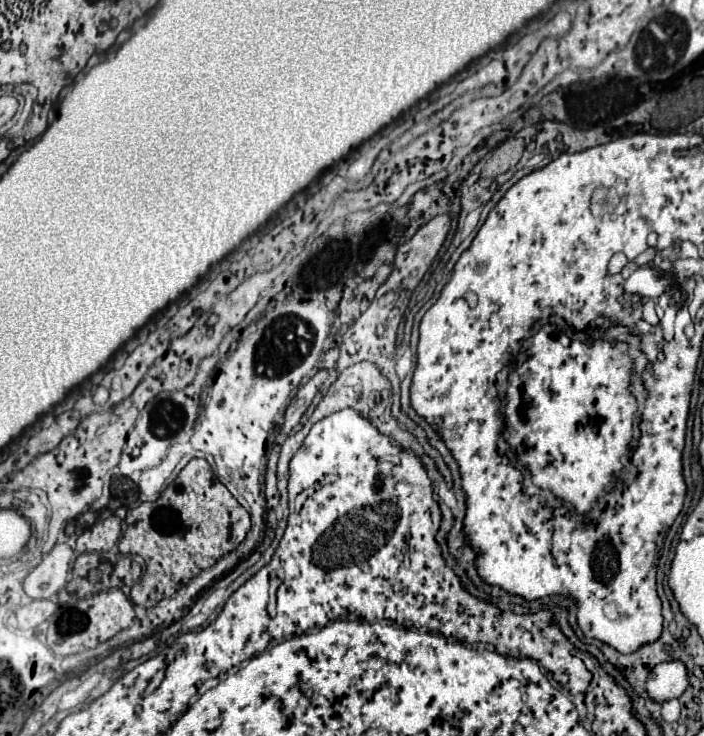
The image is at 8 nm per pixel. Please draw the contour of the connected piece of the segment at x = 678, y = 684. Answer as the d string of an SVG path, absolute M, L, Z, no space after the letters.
M665 661L653 667L647 679L647 693L655 701L667 701L679 697L687 689L687 669L681 661Z

